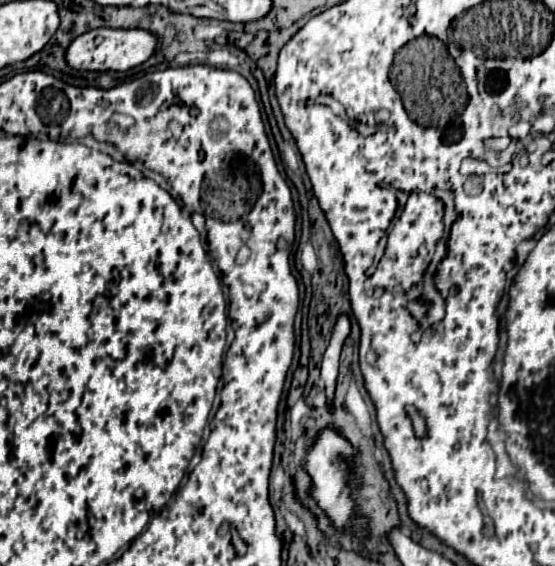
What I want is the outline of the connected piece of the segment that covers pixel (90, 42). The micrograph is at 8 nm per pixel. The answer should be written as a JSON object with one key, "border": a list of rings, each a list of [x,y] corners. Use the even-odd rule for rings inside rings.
{"border":[[[131,28],[131,30],[91,30],[85,36],[79,36],[71,42],[67,48],[67,62],[69,66],[77,70],[129,70],[133,66],[143,64],[149,56],[155,52],[155,34],[141,30],[141,28]]]}

